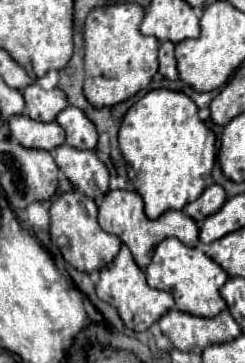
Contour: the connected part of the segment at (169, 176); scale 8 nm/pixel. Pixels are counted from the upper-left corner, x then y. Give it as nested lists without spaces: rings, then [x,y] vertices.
[[[150,90],[126,112],[120,126],[120,150],[126,160],[128,178],[144,200],[146,216],[150,220],[156,220],[168,210],[182,210],[204,192],[206,178],[210,176],[216,160],[216,136],[198,118],[198,106],[184,92]]]

